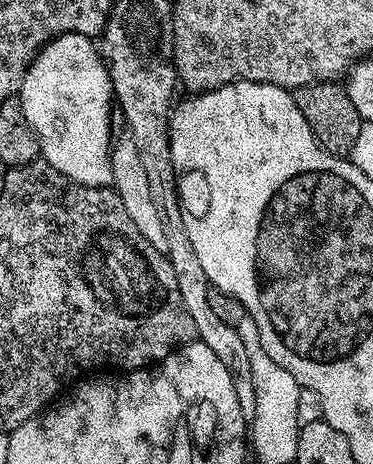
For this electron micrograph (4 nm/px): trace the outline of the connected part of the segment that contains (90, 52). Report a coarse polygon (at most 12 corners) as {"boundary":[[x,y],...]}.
{"boundary":[[93,37],[44,45],[18,95],[40,156],[111,185],[111,74]]}

